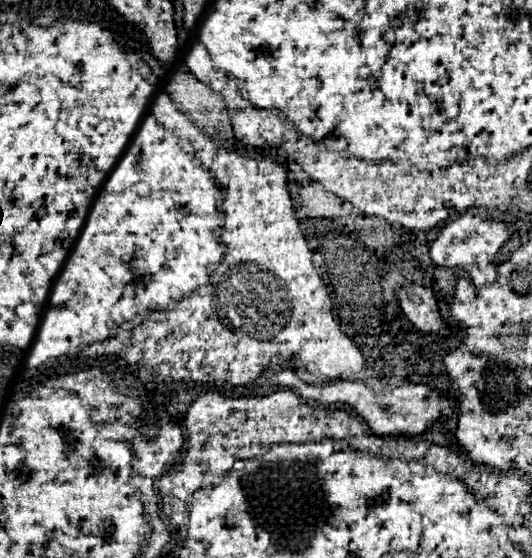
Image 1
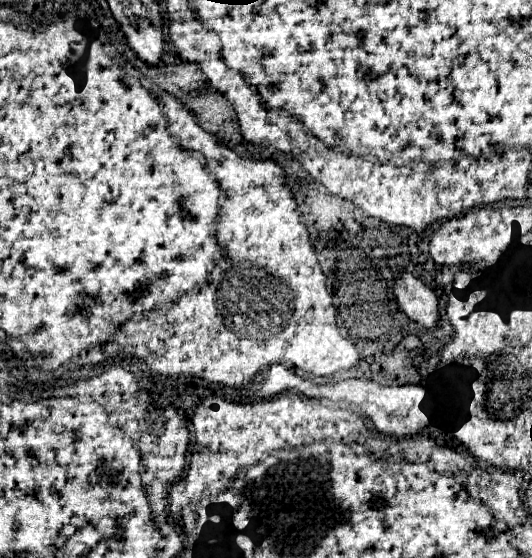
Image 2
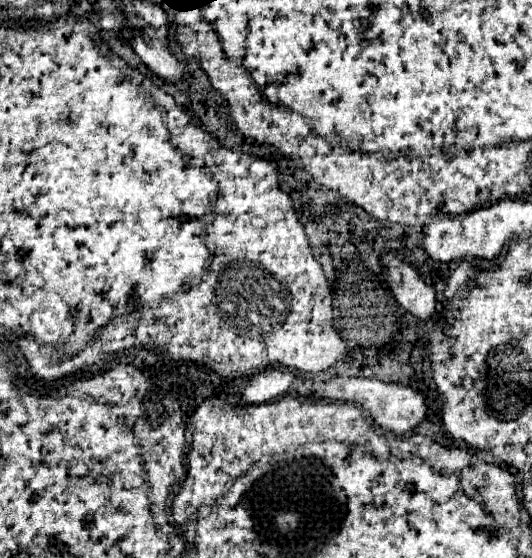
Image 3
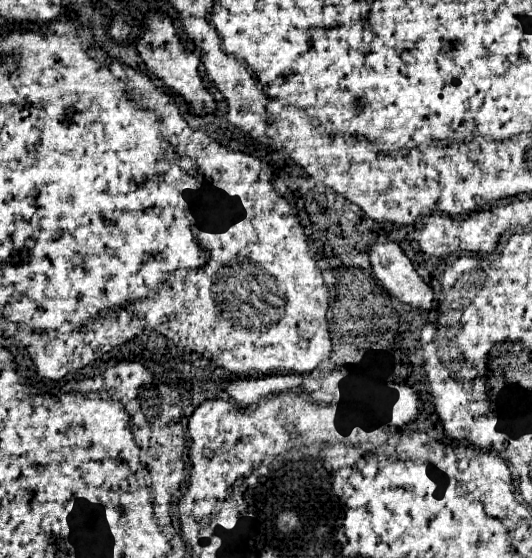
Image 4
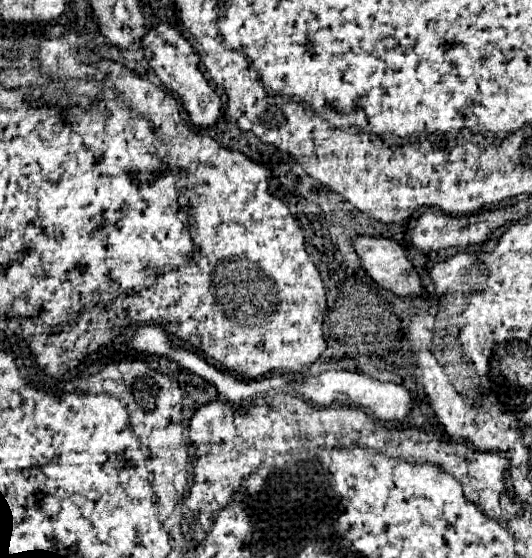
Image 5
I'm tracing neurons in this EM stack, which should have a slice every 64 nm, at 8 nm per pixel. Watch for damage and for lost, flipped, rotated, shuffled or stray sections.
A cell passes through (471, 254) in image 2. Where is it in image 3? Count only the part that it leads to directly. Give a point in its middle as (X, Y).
(482, 234)

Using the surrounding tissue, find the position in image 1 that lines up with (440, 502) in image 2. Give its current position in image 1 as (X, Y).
(438, 501)

